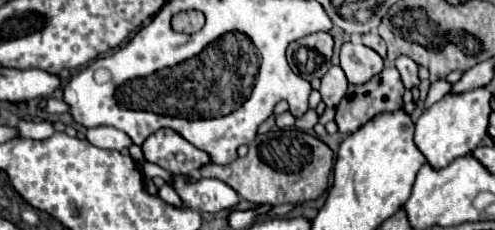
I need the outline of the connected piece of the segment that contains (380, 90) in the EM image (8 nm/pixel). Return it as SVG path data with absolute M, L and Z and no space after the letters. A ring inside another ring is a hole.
M390 56L385 58L384 72L374 76L368 84L348 88L346 96L336 106L336 124L342 134L352 134L354 130L358 130L358 126L366 124L370 118L374 118L374 114L380 114L382 110L396 110L398 106L402 106L402 80L395 67L395 59Z

